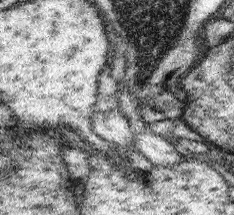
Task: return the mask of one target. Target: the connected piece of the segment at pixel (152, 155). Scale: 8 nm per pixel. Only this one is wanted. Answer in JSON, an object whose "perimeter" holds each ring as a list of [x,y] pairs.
{"perimeter":[[[148,124],[142,133],[136,134],[135,148],[154,166],[177,167],[188,159],[181,155],[172,143],[172,138],[159,136]]]}

